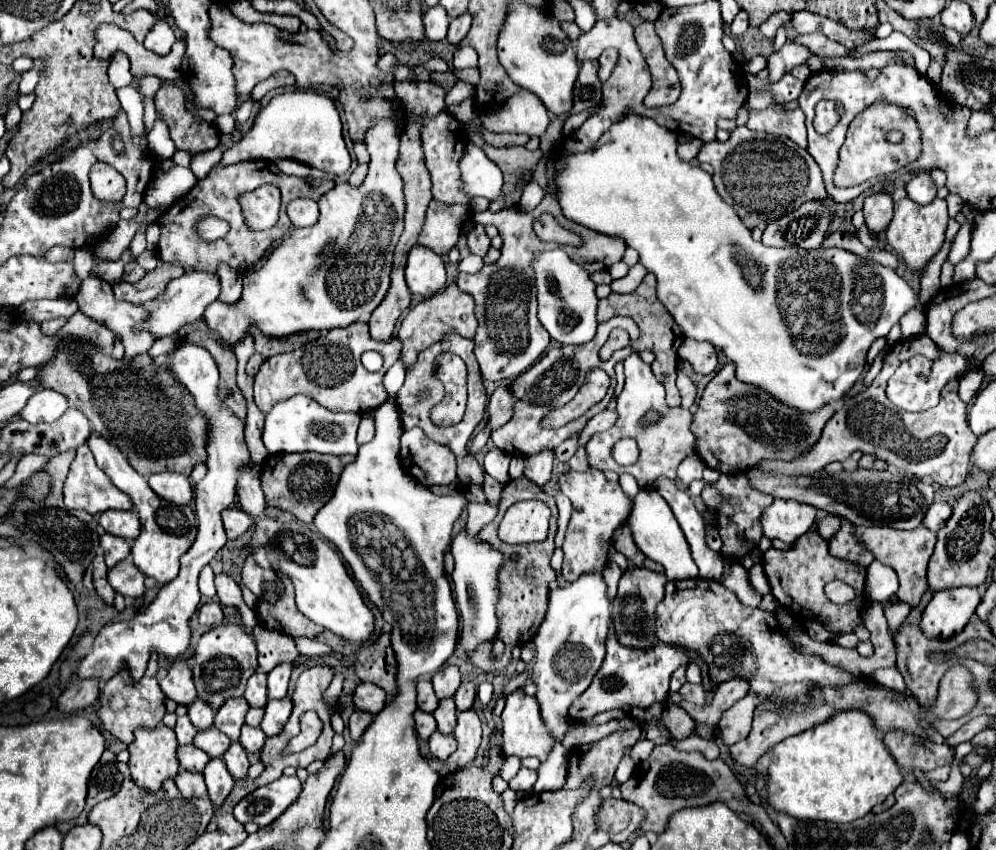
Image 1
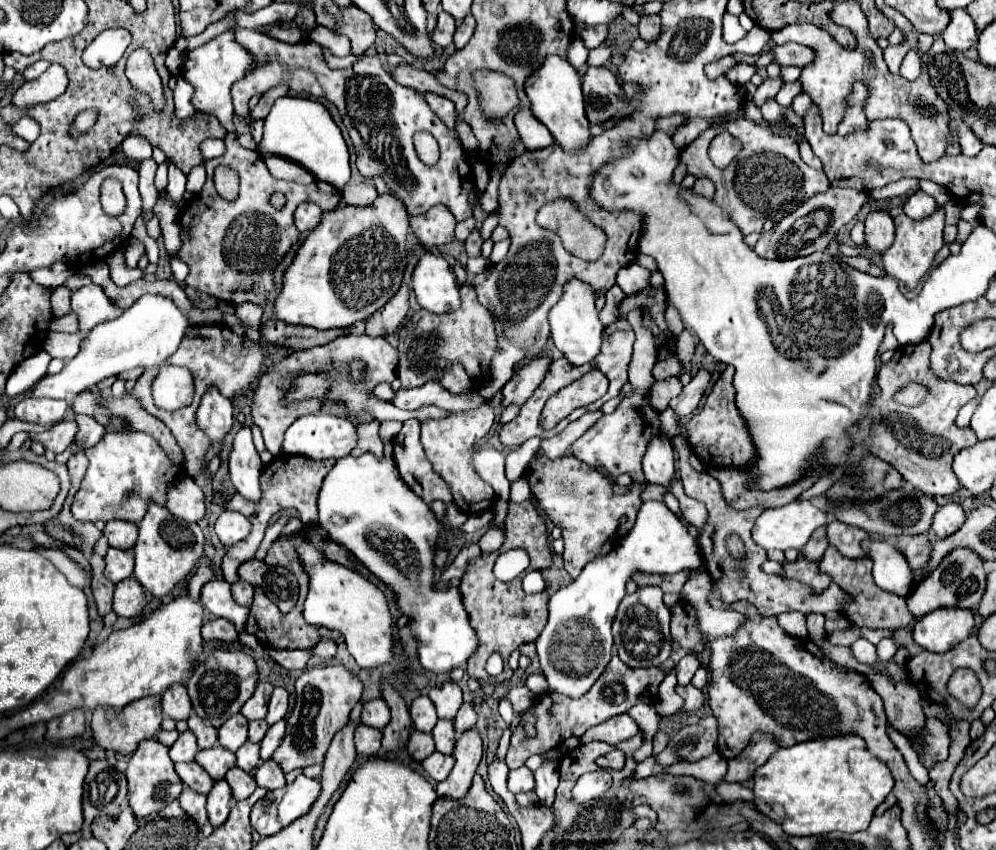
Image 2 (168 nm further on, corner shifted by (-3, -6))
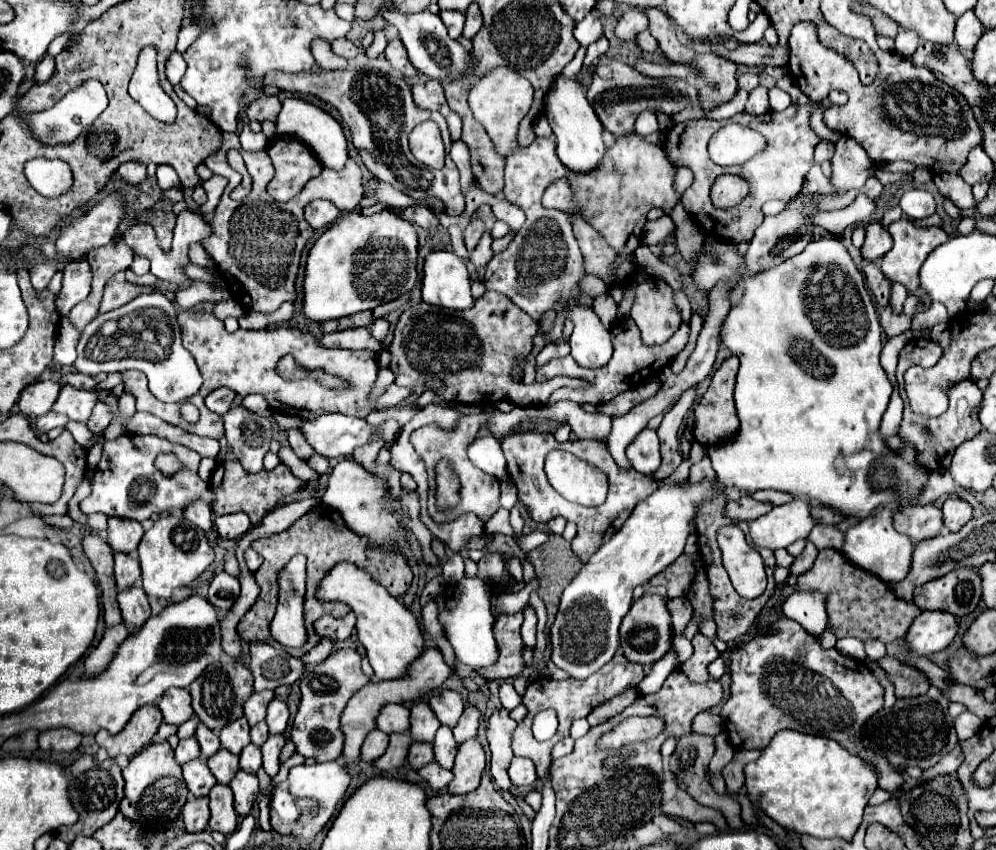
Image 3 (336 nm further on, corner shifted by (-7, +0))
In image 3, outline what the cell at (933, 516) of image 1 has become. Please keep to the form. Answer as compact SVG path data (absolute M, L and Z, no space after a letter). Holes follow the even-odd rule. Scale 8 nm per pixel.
M948 498L944 502L942 512L944 512L944 526L950 532L960 530L972 518L972 506L962 498Z

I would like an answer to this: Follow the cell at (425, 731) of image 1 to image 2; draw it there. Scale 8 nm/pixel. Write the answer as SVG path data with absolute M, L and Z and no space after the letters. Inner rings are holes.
M414 730L410 734L410 740L408 740L408 752L414 760L424 760L428 754L432 754L436 748L434 748L434 738L432 734L426 734L426 732L420 732L420 730Z

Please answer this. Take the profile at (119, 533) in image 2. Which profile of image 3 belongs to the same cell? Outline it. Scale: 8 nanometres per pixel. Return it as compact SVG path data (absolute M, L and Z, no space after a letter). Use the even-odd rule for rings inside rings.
M110 518L108 520L108 544L114 552L132 554L142 540L142 526L136 520L128 518Z

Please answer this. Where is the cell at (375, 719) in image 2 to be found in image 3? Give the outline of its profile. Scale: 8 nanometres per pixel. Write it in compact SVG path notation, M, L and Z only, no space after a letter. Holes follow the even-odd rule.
M388 704L388 708L384 708L384 712L380 712L380 716L376 718L378 730L386 732L386 734L402 734L408 732L410 728L410 710L402 704Z

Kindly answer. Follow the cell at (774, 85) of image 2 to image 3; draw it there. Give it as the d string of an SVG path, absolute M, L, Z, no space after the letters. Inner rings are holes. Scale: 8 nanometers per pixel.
M764 86L754 88L750 92L750 96L748 96L748 102L746 102L746 110L744 112L752 114L752 116L762 116L768 110L770 110L770 106L768 106L768 88L764 88Z

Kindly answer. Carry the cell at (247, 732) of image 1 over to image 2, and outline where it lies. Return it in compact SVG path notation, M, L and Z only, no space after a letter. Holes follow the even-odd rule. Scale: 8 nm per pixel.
M250 740L244 742L244 746L236 752L236 758L238 758L238 766L246 772L254 772L258 766L260 766L260 746L258 744L252 744Z

